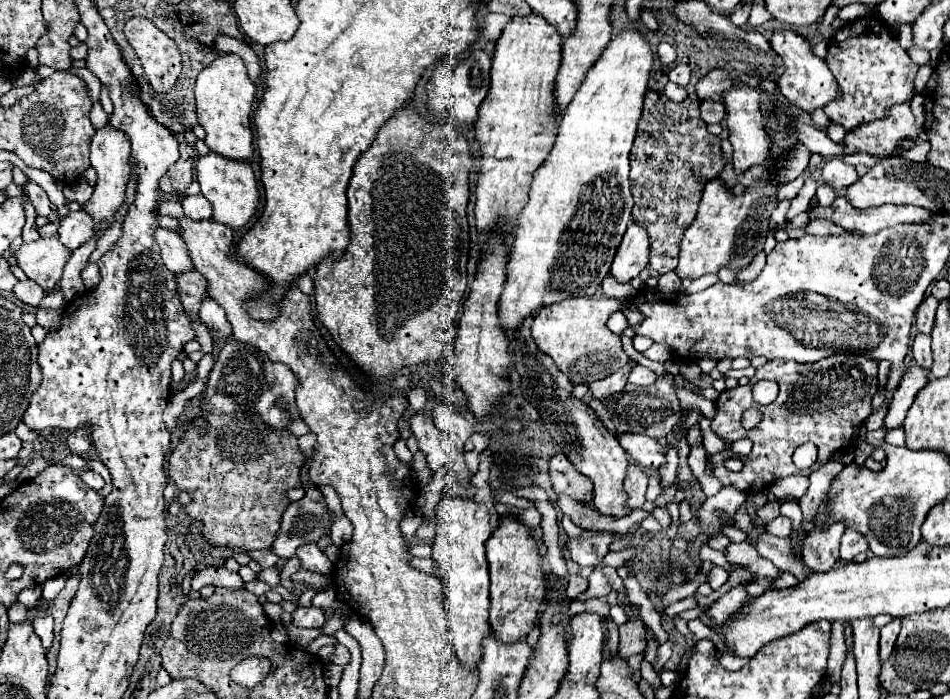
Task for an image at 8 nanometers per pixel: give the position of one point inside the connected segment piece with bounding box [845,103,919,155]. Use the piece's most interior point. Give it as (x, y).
(880, 137)

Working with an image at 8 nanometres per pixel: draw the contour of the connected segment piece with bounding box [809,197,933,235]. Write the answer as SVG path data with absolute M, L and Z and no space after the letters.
M837 197L829 209L817 207L809 213L809 217L829 219L843 229L857 229L861 233L873 235L899 223L929 223L929 219L933 219L933 211L925 211L923 207L913 205L881 205L871 209L857 209L847 199Z

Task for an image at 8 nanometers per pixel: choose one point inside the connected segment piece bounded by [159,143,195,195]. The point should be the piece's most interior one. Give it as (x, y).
(179, 177)

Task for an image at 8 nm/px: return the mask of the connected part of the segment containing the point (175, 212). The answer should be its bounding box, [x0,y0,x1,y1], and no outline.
[157,201,183,219]

